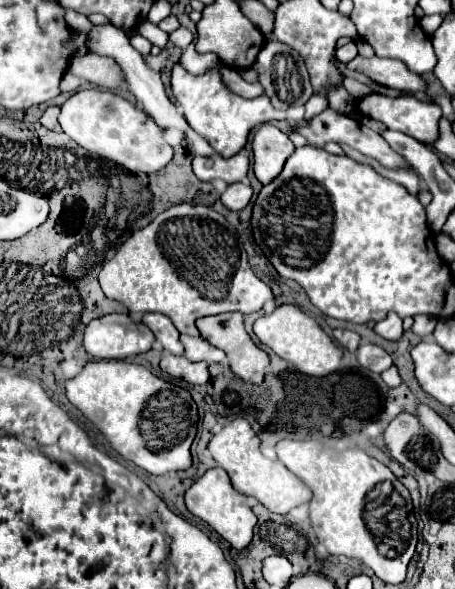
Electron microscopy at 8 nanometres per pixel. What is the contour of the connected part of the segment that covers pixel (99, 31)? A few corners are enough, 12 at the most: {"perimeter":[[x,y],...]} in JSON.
{"perimeter":[[93,27],[89,51],[113,57],[159,127],[189,129],[121,29]]}

